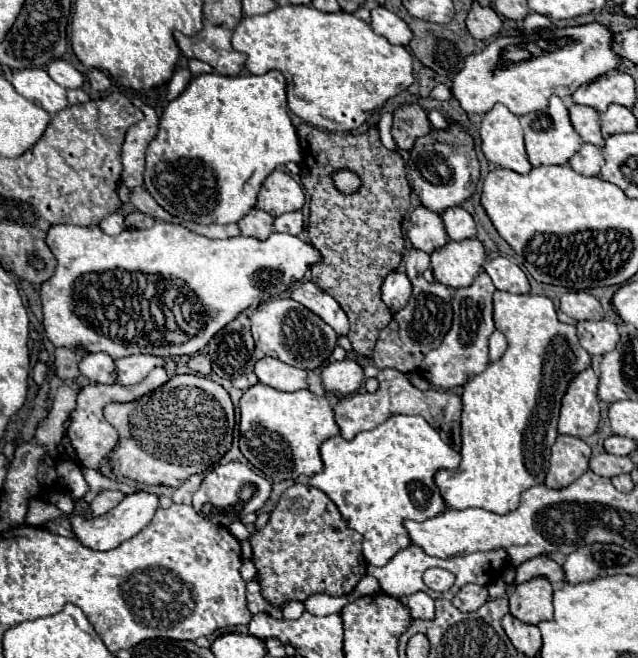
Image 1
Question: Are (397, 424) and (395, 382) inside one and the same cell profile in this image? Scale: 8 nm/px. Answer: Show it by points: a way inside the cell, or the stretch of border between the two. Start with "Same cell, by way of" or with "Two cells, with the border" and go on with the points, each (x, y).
Two cells, with the border (382, 423), (387, 421), (392, 415), (420, 415), (420, 417), (424, 417), (436, 429), (442, 441), (445, 441), (454, 451), (461, 454)

